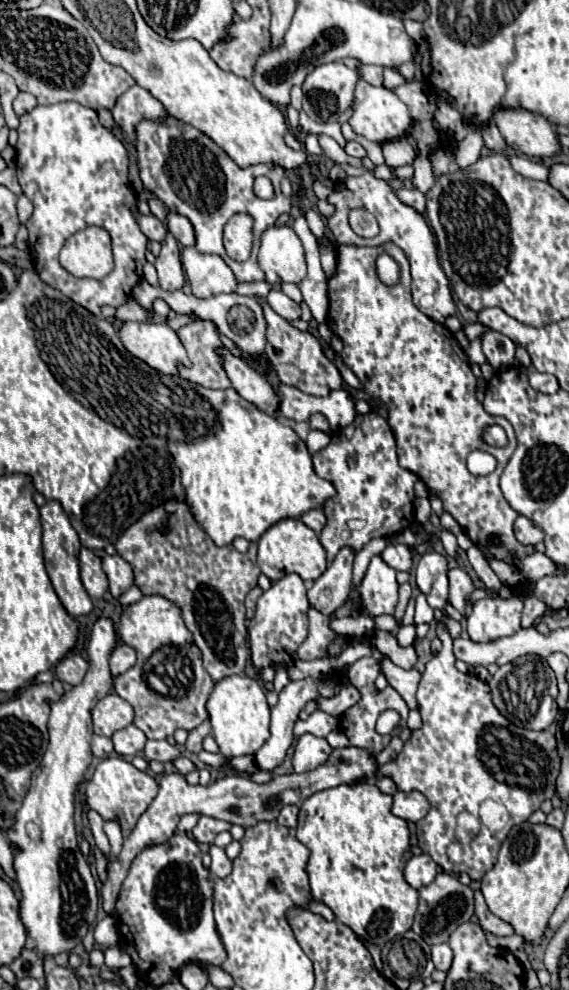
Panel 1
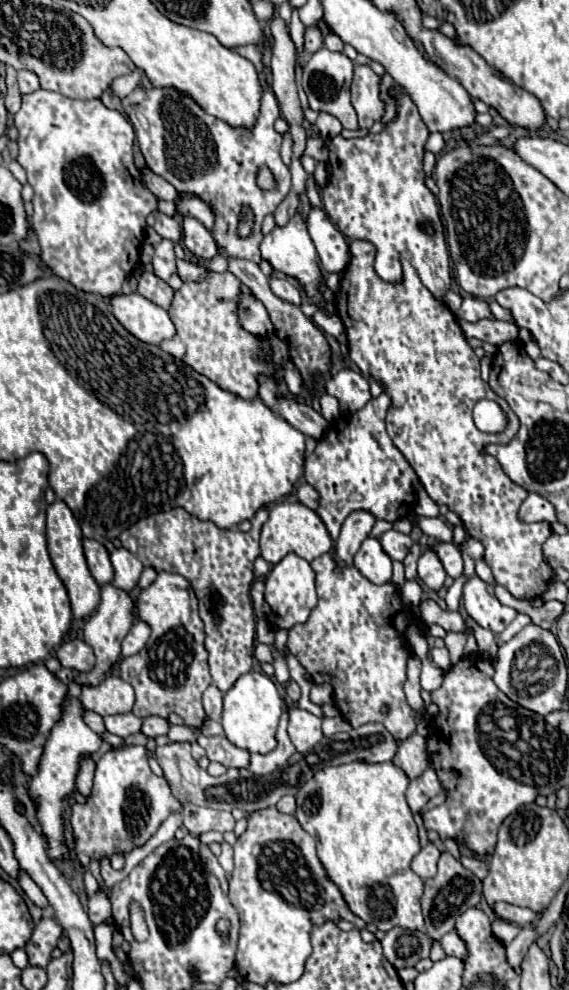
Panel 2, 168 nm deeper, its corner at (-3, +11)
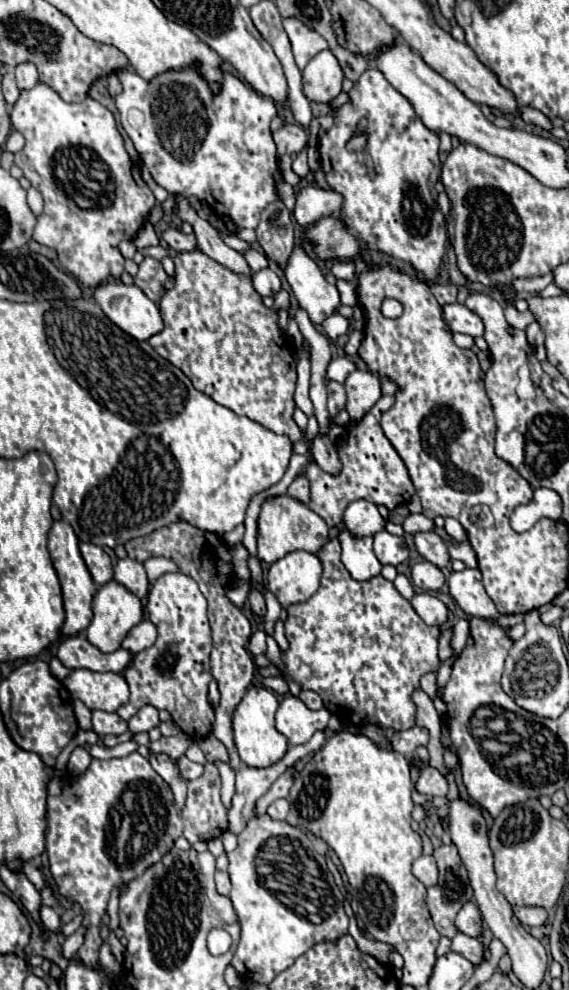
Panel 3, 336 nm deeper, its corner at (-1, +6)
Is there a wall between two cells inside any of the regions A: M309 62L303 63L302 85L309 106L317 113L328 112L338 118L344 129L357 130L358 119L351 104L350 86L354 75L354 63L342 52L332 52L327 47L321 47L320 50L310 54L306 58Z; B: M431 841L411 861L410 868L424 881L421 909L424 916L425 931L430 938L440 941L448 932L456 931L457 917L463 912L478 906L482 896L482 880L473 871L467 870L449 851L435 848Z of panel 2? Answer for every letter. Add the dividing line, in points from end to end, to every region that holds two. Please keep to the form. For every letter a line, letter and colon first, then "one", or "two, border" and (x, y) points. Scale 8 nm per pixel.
A: one
B: two, border (442, 850), (437, 860), (436, 872), (424, 881)

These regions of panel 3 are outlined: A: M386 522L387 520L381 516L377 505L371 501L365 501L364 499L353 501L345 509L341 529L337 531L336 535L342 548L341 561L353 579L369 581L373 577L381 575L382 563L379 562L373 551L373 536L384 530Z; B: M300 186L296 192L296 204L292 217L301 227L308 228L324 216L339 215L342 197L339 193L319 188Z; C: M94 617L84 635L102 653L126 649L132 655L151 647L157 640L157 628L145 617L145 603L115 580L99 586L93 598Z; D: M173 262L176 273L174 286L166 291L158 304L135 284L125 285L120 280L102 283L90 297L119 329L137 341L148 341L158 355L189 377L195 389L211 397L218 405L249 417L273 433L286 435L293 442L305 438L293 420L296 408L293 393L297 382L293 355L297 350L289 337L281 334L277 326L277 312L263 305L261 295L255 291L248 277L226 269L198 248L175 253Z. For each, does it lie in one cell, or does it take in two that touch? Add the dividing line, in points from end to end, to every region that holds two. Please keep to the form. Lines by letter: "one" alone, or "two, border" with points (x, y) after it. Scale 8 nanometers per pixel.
A: two, border (341, 529), (348, 531), (353, 536), (372, 536)
B: one
C: two, border (145, 617), (126, 634), (120, 643), (121, 647)
D: two, border (158, 304), (163, 328), (154, 334), (149, 341)

